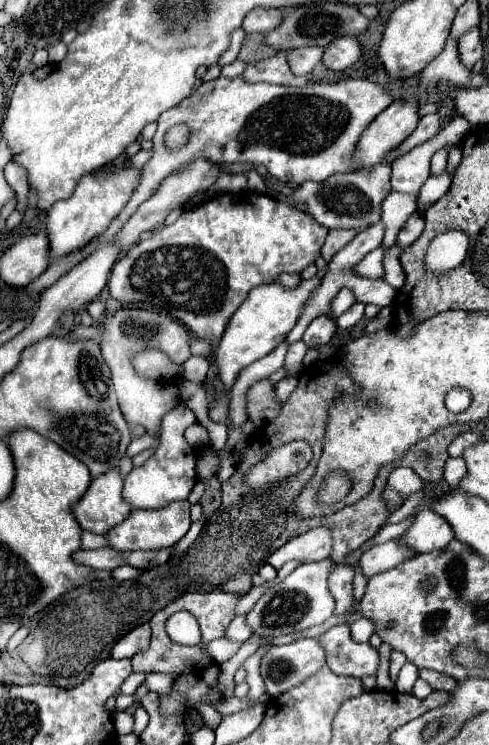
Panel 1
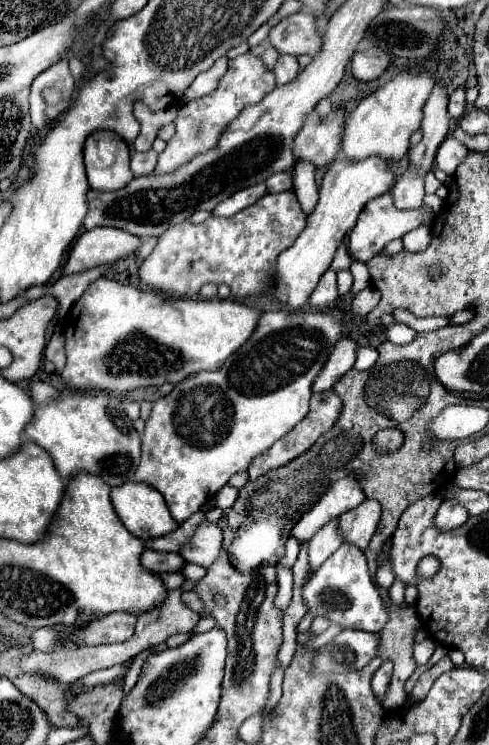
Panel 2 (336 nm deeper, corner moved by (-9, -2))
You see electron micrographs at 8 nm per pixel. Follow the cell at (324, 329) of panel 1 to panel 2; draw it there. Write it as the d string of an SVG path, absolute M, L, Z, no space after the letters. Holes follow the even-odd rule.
M327 269L321 275L321 279L319 279L319 283L317 283L317 287L311 295L311 309L329 307L337 297L339 297L339 293L337 293L337 273Z

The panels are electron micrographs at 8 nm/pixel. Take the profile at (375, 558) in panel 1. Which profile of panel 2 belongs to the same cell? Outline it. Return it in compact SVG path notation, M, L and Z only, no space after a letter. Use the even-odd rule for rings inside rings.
M445 499L437 511L435 525L443 531L449 531L449 529L463 525L467 521L467 517L469 517L469 513L467 513L467 509L463 509L463 505L455 503L455 499Z

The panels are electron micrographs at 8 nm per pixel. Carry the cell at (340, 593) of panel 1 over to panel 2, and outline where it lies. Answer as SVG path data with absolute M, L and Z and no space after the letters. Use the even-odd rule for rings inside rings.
M365 499L359 507L345 511L339 517L339 527L345 541L355 543L359 549L367 549L381 519L381 505L375 499Z

